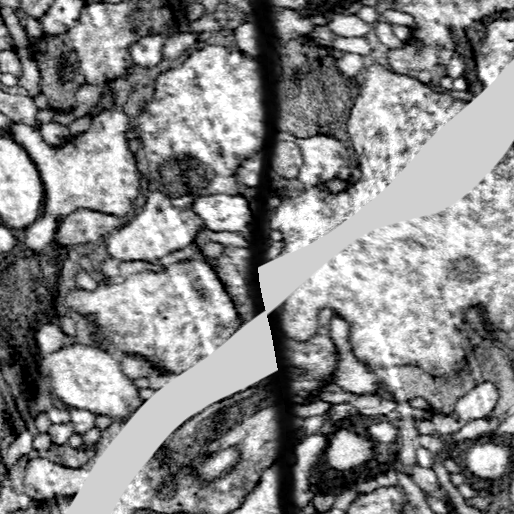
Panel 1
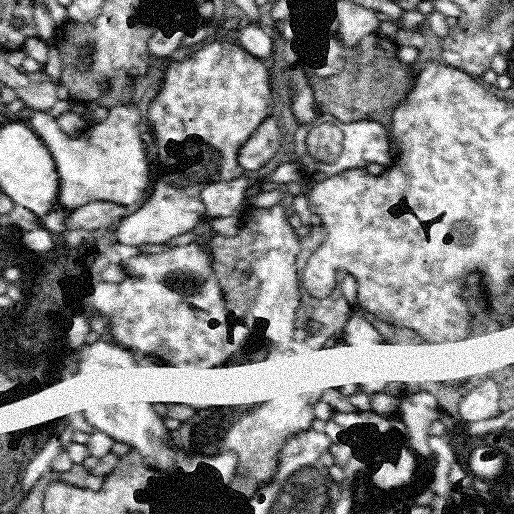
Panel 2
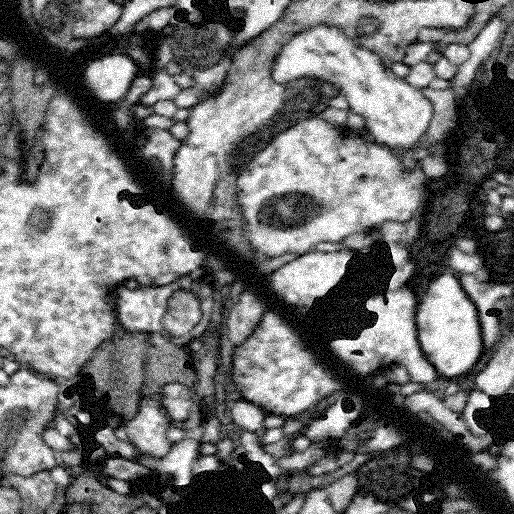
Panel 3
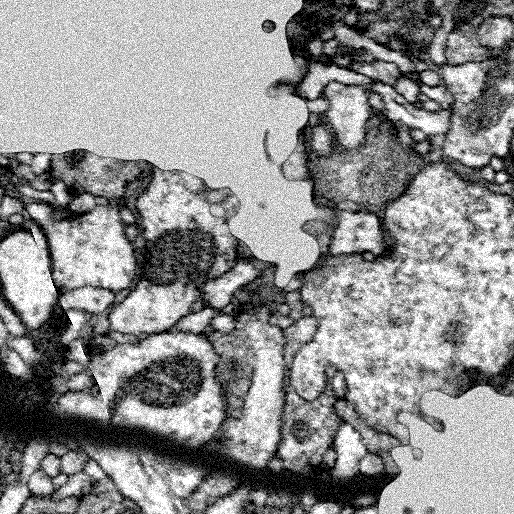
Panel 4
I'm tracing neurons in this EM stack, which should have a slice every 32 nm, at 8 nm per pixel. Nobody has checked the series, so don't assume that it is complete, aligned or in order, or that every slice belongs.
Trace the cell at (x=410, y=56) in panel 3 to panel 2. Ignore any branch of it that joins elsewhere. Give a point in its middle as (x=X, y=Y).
(x=107, y=464)

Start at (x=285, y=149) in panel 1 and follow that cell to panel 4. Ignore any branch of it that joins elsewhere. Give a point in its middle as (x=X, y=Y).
(x=316, y=229)

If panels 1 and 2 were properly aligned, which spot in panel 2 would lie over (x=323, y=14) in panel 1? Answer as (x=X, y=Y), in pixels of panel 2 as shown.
(x=388, y=9)

